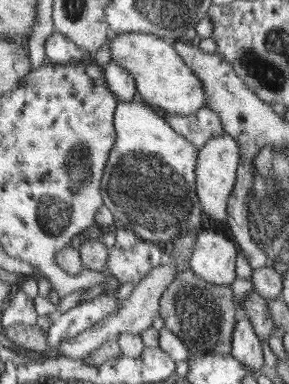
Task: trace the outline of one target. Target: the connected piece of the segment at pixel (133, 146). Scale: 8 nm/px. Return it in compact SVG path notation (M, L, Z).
M120 101L114 124L118 138L105 169L102 194L118 225L166 247L182 235L202 231L204 207L196 182L199 148L145 103Z

